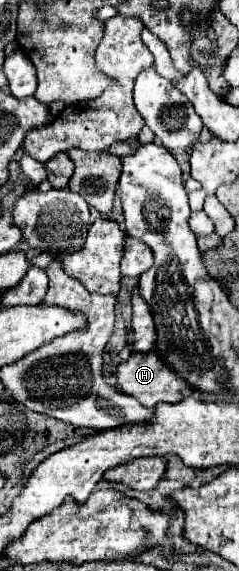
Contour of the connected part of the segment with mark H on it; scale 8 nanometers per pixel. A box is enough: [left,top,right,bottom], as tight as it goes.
[115,351,197,409]

